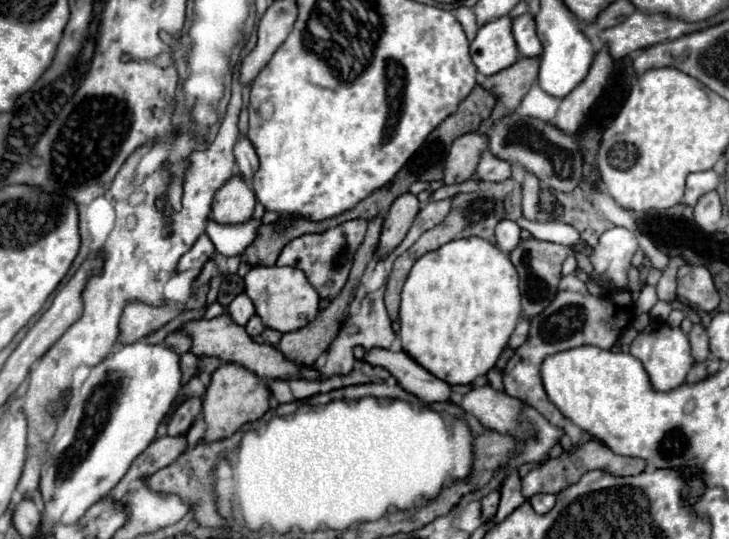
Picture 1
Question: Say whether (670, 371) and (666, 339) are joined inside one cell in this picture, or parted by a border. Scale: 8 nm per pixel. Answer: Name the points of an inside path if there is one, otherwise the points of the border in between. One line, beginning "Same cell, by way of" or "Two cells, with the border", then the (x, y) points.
Same cell, by way of (664, 354)

